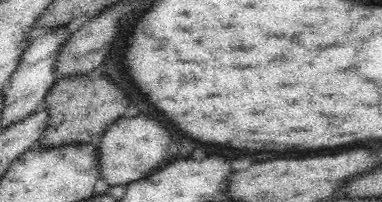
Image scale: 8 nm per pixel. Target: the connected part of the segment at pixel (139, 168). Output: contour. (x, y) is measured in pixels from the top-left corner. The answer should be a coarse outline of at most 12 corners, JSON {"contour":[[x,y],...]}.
{"contour":[[154,115],[118,119],[97,144],[110,185],[149,177],[172,133]]}

